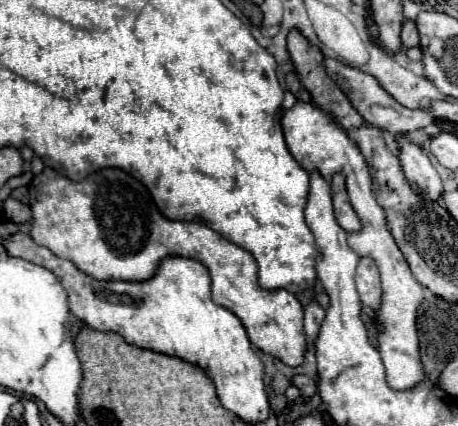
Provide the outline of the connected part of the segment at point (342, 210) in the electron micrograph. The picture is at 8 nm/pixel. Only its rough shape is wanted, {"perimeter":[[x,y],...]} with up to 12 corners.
{"perimeter":[[345,177],[331,179],[337,223],[347,231],[359,231],[361,221],[351,207]]}

